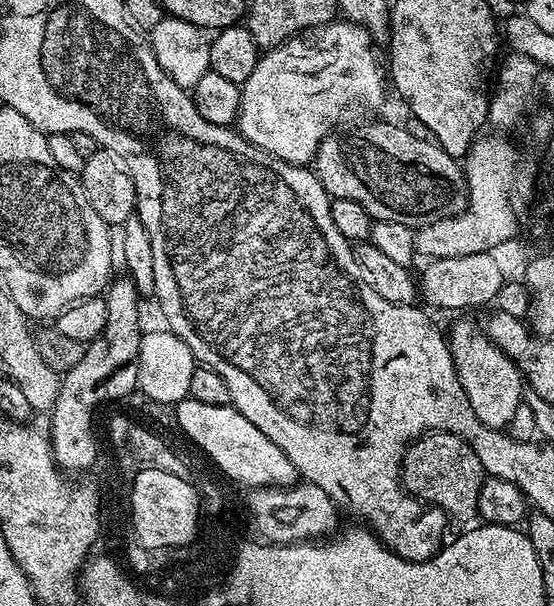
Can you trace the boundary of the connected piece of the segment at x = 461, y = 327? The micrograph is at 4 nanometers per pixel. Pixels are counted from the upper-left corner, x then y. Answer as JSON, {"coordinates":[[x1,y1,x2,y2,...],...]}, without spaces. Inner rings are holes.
{"coordinates":[[469,320,459,321,450,332,447,332,447,343,459,382,471,402,471,410,475,410,475,418,479,418,479,422,487,428,508,429,509,423,515,418,515,412,523,403,523,375,518,365,493,343,484,327,481,329]]}

